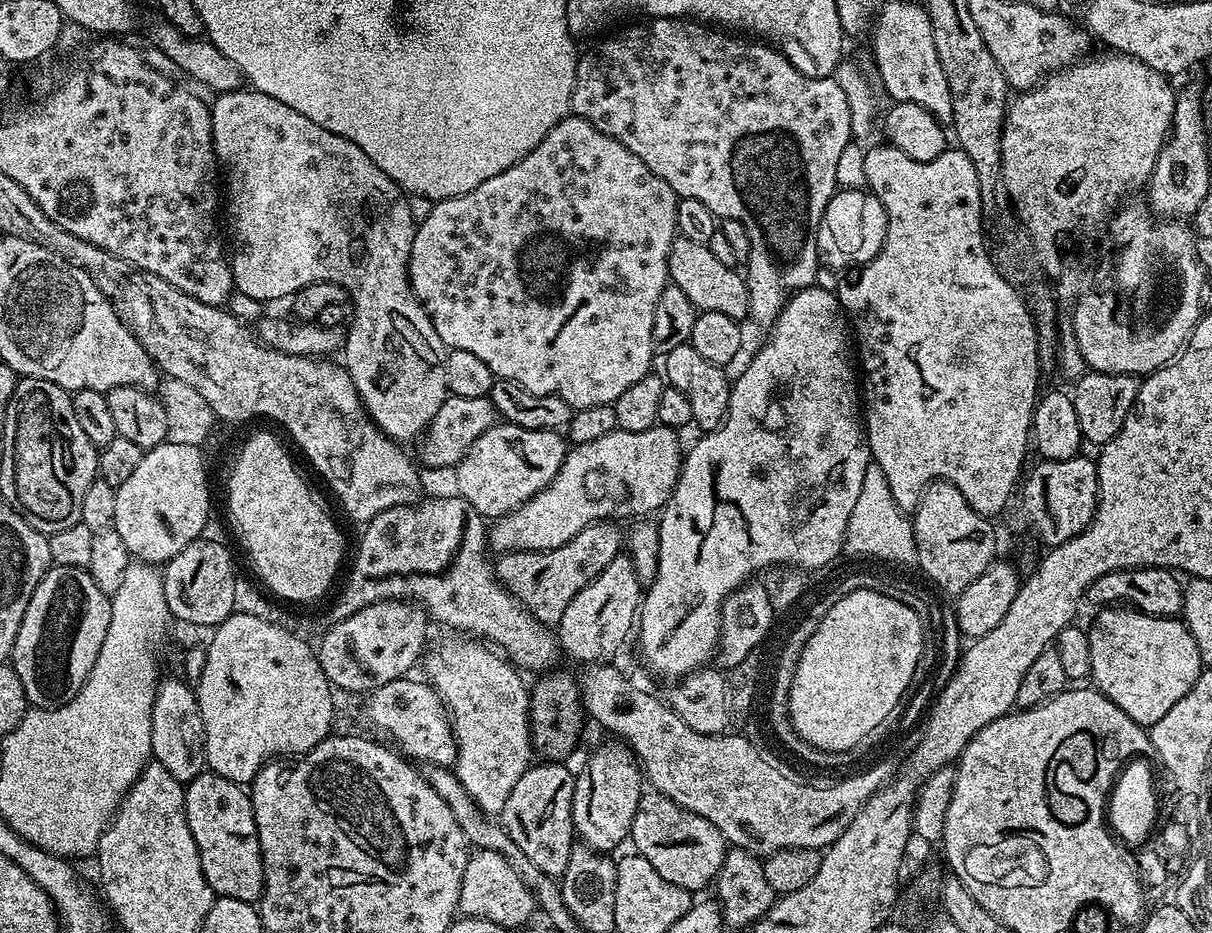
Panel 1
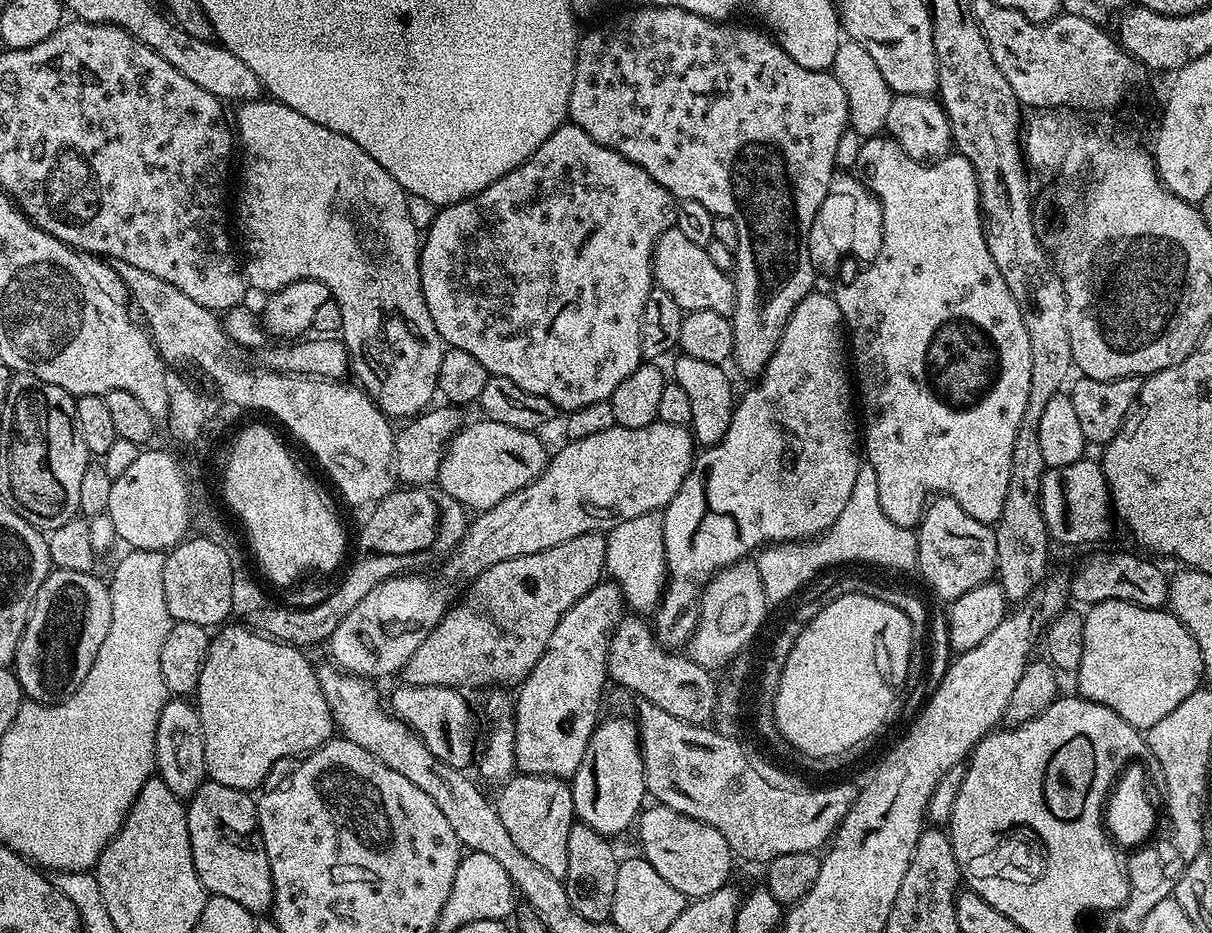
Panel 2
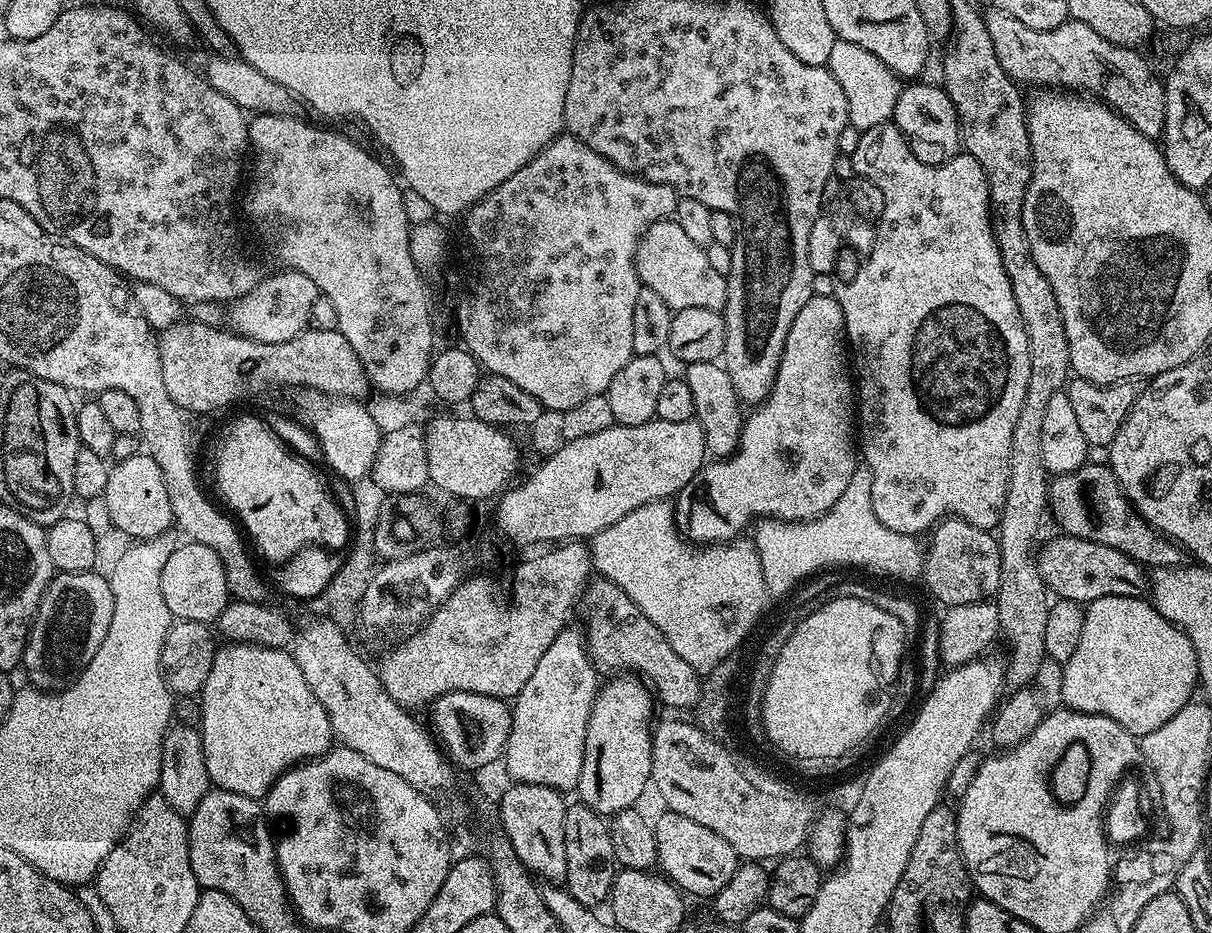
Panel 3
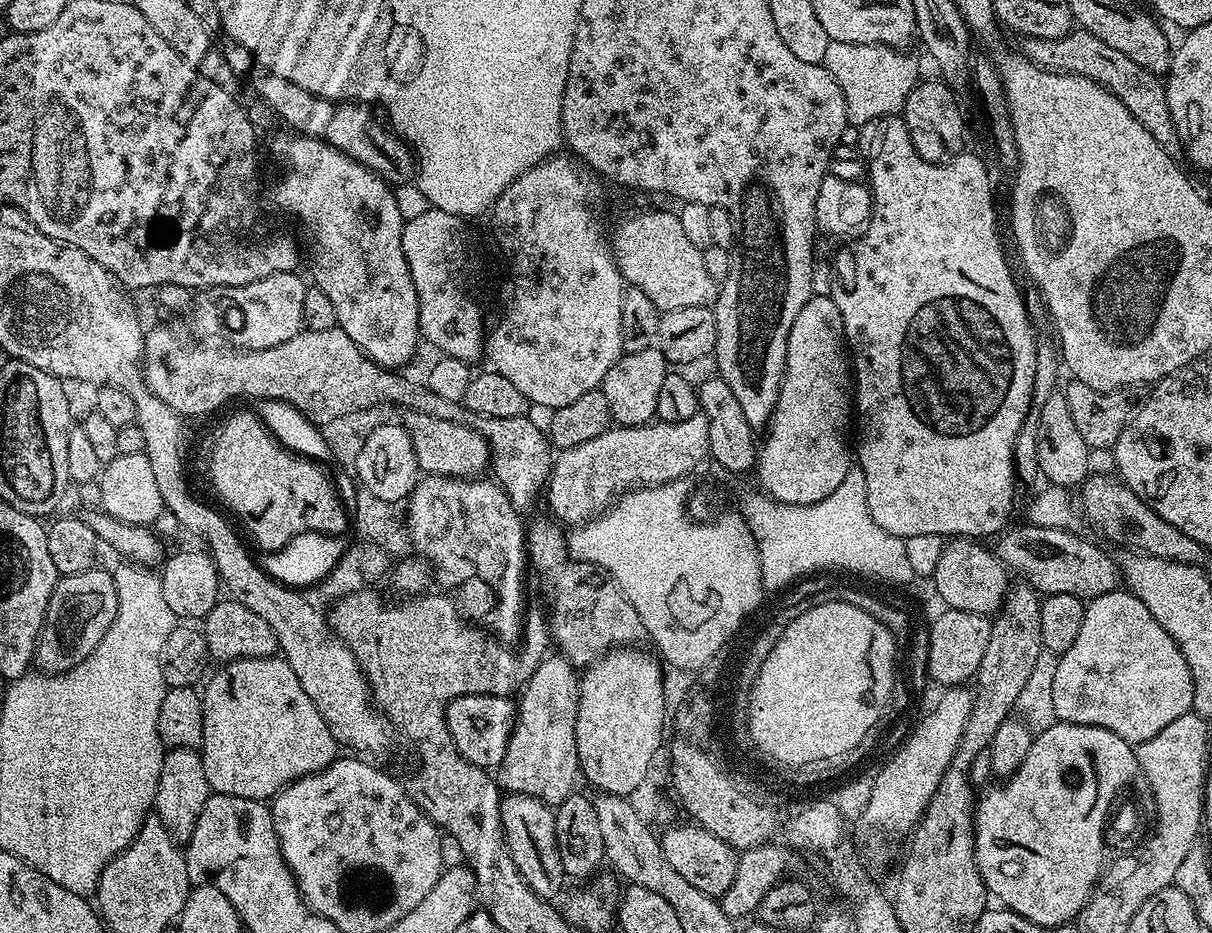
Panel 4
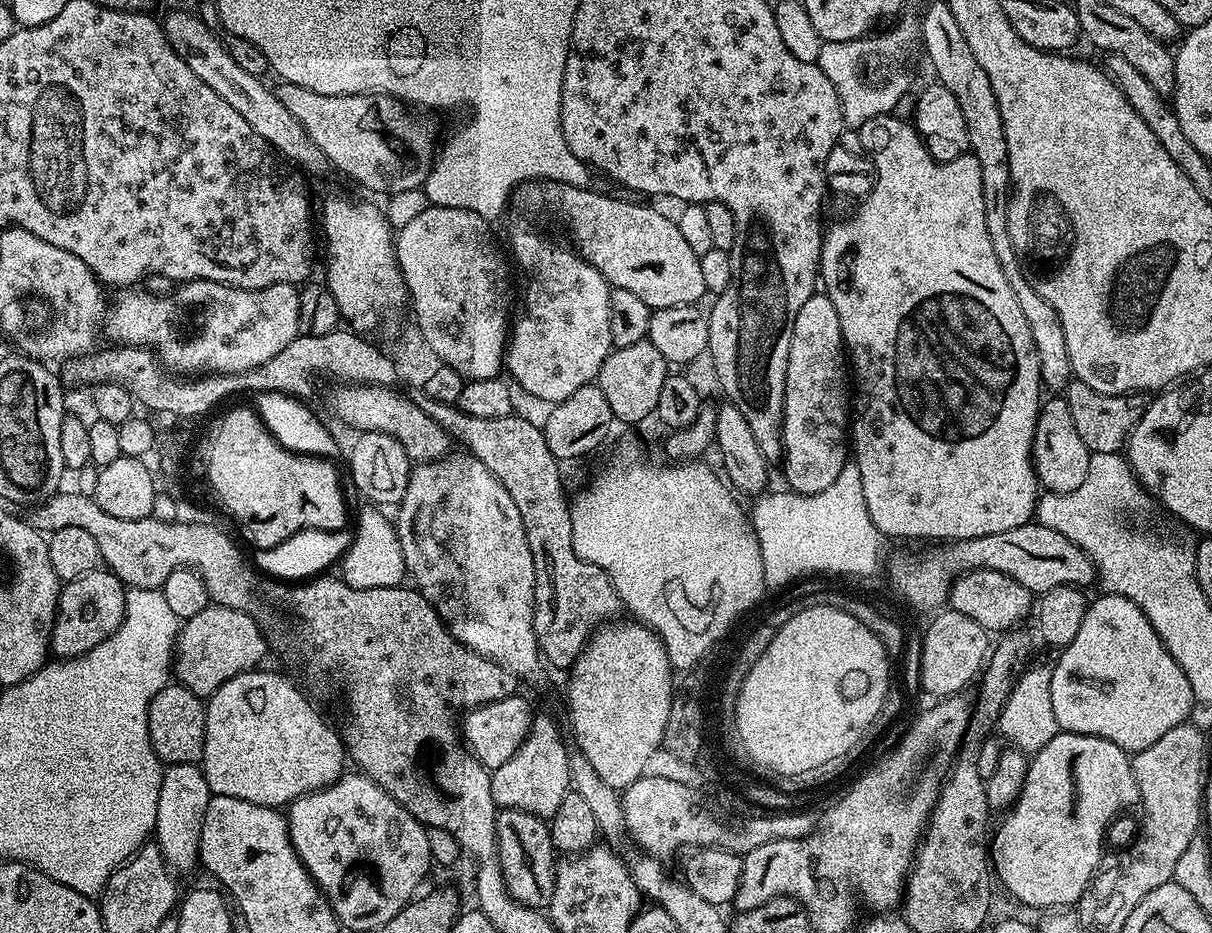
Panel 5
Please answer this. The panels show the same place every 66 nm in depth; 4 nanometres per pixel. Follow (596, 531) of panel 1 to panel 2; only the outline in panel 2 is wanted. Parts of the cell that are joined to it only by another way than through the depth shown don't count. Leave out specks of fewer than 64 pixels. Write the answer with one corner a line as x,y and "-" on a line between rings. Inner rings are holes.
587,532
538,554
494,562
494,566
482,570
471,581
468,604
460,604
457,608
456,605
449,607
440,624
426,638
426,642
422,642
422,646
418,646
414,654
410,654
410,662
406,662
402,670
403,683
418,686
441,684
447,688
464,686
460,684
473,684
476,688
483,684
519,685
528,677
530,670
534,670
538,658
542,658
542,654
548,649
550,634
554,634
554,626
562,622
562,614
566,614
566,610
570,610
570,606
574,606
578,598
582,598
592,587
601,583
606,572
605,558
605,537

